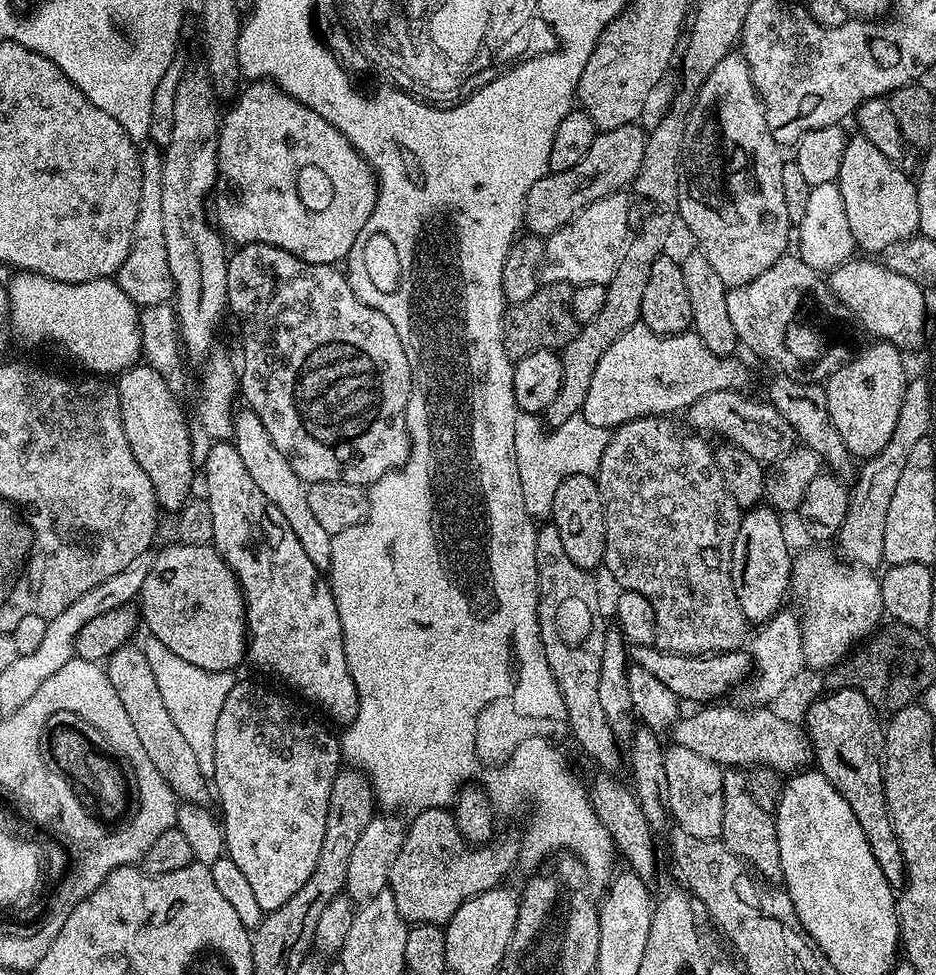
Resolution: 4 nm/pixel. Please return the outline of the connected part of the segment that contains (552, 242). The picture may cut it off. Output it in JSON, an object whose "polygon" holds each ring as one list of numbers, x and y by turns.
{"polygon":[[627,191,612,192,598,202,590,202,572,221,562,226,554,235,544,241,544,263,542,276,548,282,608,285,614,278,628,248,628,215,632,208,628,205]]}

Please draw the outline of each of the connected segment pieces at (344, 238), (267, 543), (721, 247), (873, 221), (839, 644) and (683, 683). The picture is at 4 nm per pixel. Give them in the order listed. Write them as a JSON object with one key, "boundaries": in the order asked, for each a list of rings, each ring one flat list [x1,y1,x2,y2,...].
{"boundaries":[[[252,82,247,85,248,89,244,93,241,91,235,97,236,105,229,112,225,111,220,125,220,145,218,146,218,172,221,177,236,183,236,188,240,191,240,201,220,200,214,204,214,223,221,233,229,241,233,240,233,245,242,244,269,244,278,246,290,254,294,254,299,260,305,260,311,264,331,264,339,265,347,261,350,250,362,230,366,226,366,220,370,218,371,211,376,205,376,173,372,167,360,157,358,150,344,136,337,133,336,129,331,127,327,121,321,120,316,112,306,110,304,105,297,103,293,96,288,96,280,91,275,84,271,82]],[[216,442,211,445,208,457,202,464,202,480,204,476,203,495,210,504,211,517,214,520,214,534,211,543,214,545,218,555,223,558,230,570,236,576,236,581,240,583,240,588,244,591,244,618,246,621,246,656,249,661,253,660,258,667,264,672,269,672,272,676,277,676,280,680,285,680,292,688,304,692,304,696,312,704,317,704,326,715,332,720,337,720,340,726,351,724,353,718,358,714,358,690,354,686,354,678,350,674,350,666,346,664,346,646,342,642,342,622,338,618,338,606,332,593,331,583,327,579,320,580,322,576,321,569,310,562,306,555,306,550,302,550,302,542,294,535,294,530,290,530,290,525,286,523,286,518,262,490,258,490,258,485,254,483,254,478,250,478,249,472,246,471,246,465,243,464,242,458,238,455,238,450,230,442]],[[729,54,710,70,694,97,688,125,684,131,684,151,680,153,678,174,678,220,688,227,697,240,699,251,714,266,718,278,728,288,741,288,762,270,770,270,789,251,790,225,786,202,782,195,782,166,786,163,781,145,776,143,770,126,766,126,766,110,750,76,748,63,740,54]],[[859,134,853,136,844,145,840,163,838,183,842,202,846,202,846,218,857,249,864,254,882,254,890,246,920,232,917,181,913,177,911,180,897,161,886,158,874,142]],[[812,547,816,548,799,553,792,561,790,592,804,603,800,637,805,665,831,670,881,627,886,613,879,579,869,569,845,562,835,551,827,552,827,547]],[[638,644,631,649,632,664,642,666,642,670,650,670,654,678,661,680,666,687,682,702,716,702,719,696,724,696,735,684,749,679,754,665,747,651,717,652,715,656,687,656,686,654,670,654,661,652,651,644]]]}

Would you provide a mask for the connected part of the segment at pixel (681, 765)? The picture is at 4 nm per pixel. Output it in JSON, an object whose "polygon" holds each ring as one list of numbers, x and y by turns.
{"polygon":[[672,744,665,747,666,790,668,791,668,811,675,827,686,834,694,834,694,838,714,840,722,830,722,802,724,791,722,782,724,772,721,765,710,758,702,758,702,754,694,754,694,750,686,750,686,746]]}

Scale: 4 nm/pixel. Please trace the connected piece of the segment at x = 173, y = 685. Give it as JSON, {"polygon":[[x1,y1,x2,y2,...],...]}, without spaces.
{"polygon":[[157,647,154,652,154,667,158,678,158,690,162,690,162,698,166,702,166,710,172,712,174,722,182,730,186,742,190,742,194,754,198,756,198,766,202,766,205,774,214,771,214,726,218,722,218,710,222,710,222,702,226,702,226,694,238,683,232,672,211,672,198,666,190,666,190,662,182,662,178,654]]}

